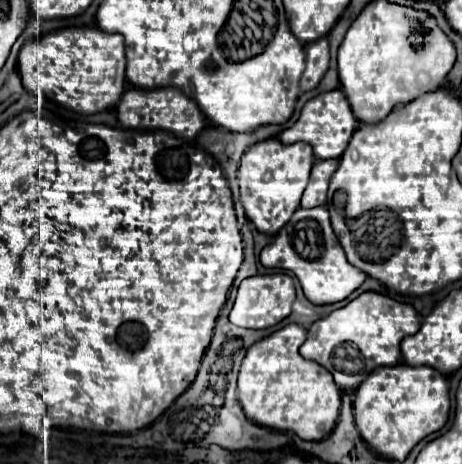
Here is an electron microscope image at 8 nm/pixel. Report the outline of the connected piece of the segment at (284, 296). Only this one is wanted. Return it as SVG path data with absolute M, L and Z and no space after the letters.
M279 272L279 274L251 276L241 282L237 300L229 314L229 320L241 328L253 328L253 330L269 328L269 326L279 324L283 318L287 318L291 314L293 300L295 300L295 286L293 286L293 280L289 274Z

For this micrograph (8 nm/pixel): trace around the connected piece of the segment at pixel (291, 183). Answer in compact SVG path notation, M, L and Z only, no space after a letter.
M277 138L257 142L242 155L236 172L240 201L247 219L255 224L259 232L277 234L277 230L289 222L293 212L299 208L313 160L315 158L309 144L295 142L285 146Z

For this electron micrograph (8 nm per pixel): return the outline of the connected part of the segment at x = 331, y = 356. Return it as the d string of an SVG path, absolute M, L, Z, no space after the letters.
M363 292L347 306L313 322L299 352L303 358L327 368L339 388L357 388L377 366L395 366L401 358L401 340L415 334L419 326L421 320L411 304L401 304L377 292Z

